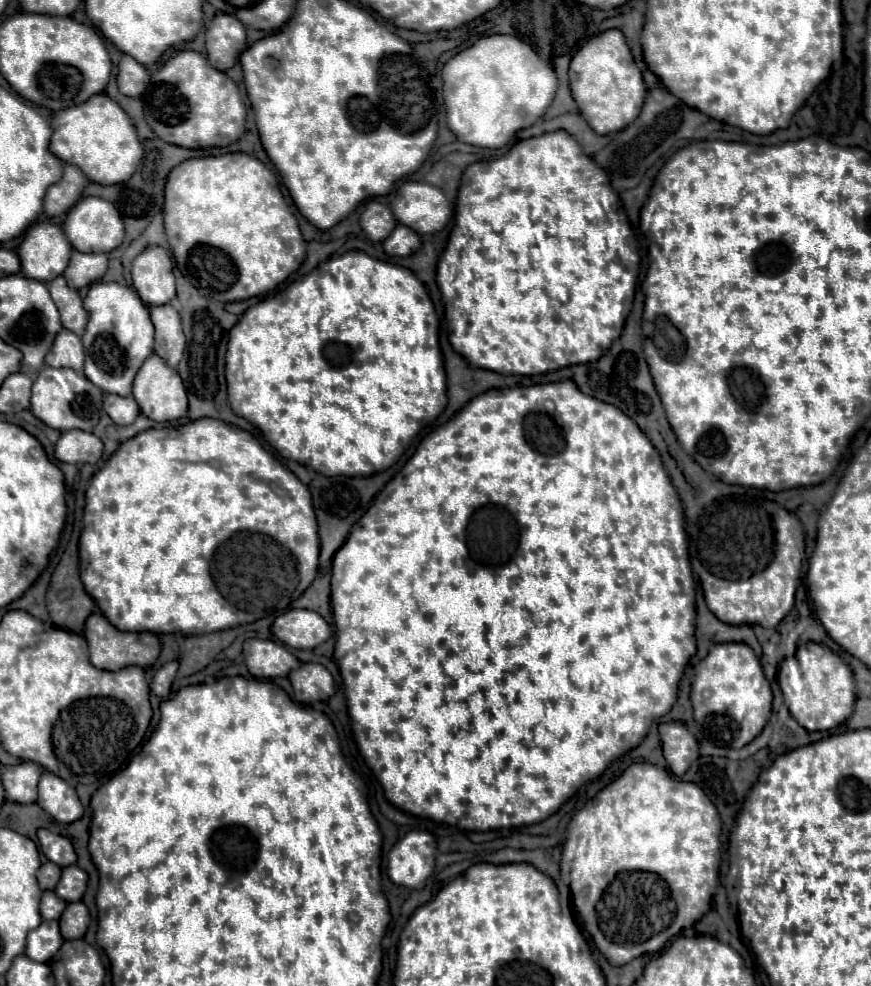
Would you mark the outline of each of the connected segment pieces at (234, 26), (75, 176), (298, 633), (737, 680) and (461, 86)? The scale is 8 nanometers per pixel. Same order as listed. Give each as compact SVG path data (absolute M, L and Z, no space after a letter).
M217 13L205 31L209 63L219 71L227 71L245 49L245 39L245 27L235 15Z
M65 165L63 179L47 189L45 213L49 217L57 217L57 215L69 211L77 203L77 199L81 197L85 183L87 183L87 177L81 173L79 167Z
M289 609L273 623L273 635L295 649L315 649L329 639L327 621L309 609Z
M719 643L695 667L691 703L703 737L717 747L741 749L751 743L771 717L773 693L763 675L759 657L745 643Z
M487 35L451 57L443 67L443 99L447 125L459 141L499 149L513 141L519 129L531 127L557 91L557 75L525 41L513 35Z

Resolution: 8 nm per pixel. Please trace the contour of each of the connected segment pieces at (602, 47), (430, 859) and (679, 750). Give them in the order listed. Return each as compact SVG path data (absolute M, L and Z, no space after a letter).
M609 29L591 37L573 57L569 67L571 79L571 93L581 111L587 119L589 127L599 133L615 133L633 123L641 111L645 99L645 83L641 77L639 67L633 61L631 49L619 29Z
M409 831L389 851L389 877L397 885L421 889L435 867L435 837L427 831Z
M661 723L659 735L663 743L663 755L673 775L683 775L689 765L699 757L699 745L695 735L683 723Z

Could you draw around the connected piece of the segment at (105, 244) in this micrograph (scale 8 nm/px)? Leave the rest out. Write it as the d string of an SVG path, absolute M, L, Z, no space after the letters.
M85 197L67 213L63 231L77 251L109 253L109 251L117 249L123 241L123 219L113 203L109 203L101 197Z

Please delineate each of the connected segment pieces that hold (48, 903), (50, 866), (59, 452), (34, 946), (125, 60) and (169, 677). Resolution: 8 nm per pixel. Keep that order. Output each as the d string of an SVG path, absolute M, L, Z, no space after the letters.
M45 891L41 897L41 917L43 919L59 919L59 915L65 911L67 903L59 899L53 891Z
M47 861L39 867L37 871L37 881L39 881L39 887L45 891L45 889L55 889L55 883L59 881L59 875L61 875L61 867Z
M65 431L55 445L55 457L65 463L97 463L103 443L87 431Z
M43 921L35 931L27 935L25 955L31 957L33 961L47 963L55 955L55 951L59 951L61 943L63 943L63 937L59 933L59 923Z
M123 55L121 61L119 61L117 85L119 85L119 91L121 91L123 95L139 97L139 95L143 95L143 91L145 91L147 85L149 85L149 73L147 73L147 69L145 69L141 63L137 63L133 57Z
M171 661L171 663L163 665L151 681L151 691L159 697L167 697L171 693L171 683L177 675L177 669L179 669L179 661Z

